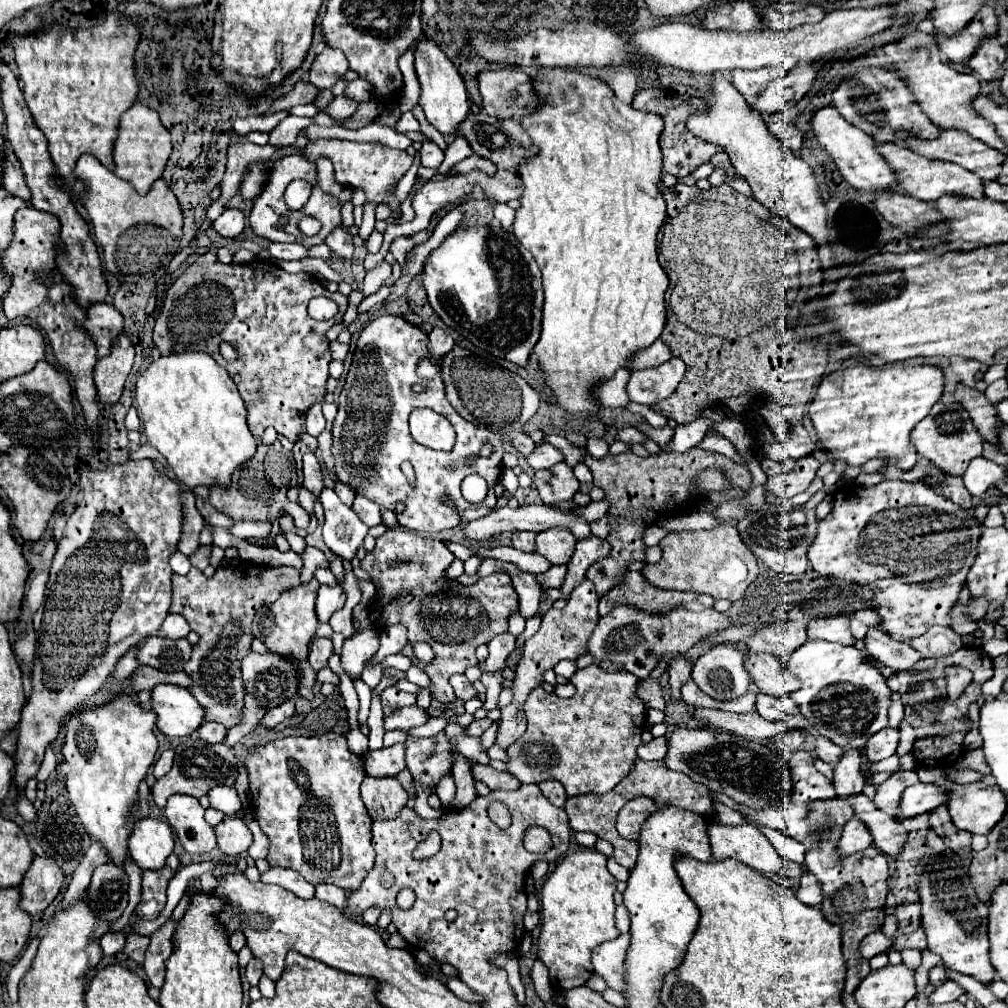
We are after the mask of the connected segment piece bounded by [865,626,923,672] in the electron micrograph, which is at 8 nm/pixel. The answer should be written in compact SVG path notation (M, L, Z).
M873 626L865 638L867 650L871 652L873 658L877 658L879 662L883 662L885 666L893 668L895 672L901 670L911 670L915 666L915 662L919 662L923 656L913 650L909 644L905 642L897 642L893 640L887 632L883 632L879 626Z

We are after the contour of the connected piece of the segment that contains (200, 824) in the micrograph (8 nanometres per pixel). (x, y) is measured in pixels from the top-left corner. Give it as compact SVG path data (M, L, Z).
M175 794L167 800L165 816L177 834L181 846L191 854L211 852L215 848L215 832L203 818L203 806L197 798Z

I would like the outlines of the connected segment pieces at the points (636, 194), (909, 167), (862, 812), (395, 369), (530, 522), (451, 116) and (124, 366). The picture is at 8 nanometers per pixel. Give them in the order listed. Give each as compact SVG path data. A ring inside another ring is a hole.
M539 68L539 74L535 78L535 90L541 98L539 108L521 118L523 128L529 132L531 140L539 148L539 156L527 160L525 164L519 166L519 176L523 180L523 196L521 208L517 210L517 218L513 224L513 232L519 238L519 242L533 254L535 262L539 264L543 272L543 292L545 292L545 304L543 304L543 330L541 338L535 346L535 354L539 360L539 368L545 374L545 382L551 388L555 402L569 414L577 418L597 418L597 412L601 404L597 398L593 398L593 386L599 382L605 382L611 378L619 368L627 368L629 360L639 352L641 348L651 346L663 332L665 328L665 290L669 286L669 276L661 268L657 260L657 232L665 220L665 198L661 194L661 148L659 148L659 134L663 130L663 120L657 114L649 112L639 112L633 110L631 106L623 104L613 90L591 76L585 76L575 70L563 70L563 68Z
M879 144L879 154L889 162L889 166L895 168L899 174L899 192L909 194L923 202L935 202L943 194L955 194L955 196L967 196L967 198L983 198L983 180L975 176L969 170L963 170L957 164L941 162L941 160L929 160L919 154L913 154L909 148L901 144Z
M865 794L847 798L847 804L855 810L855 816L867 824L871 836L875 838L875 846L881 846L881 852L897 858L899 850L903 850L907 842L907 830L903 824L897 818L883 814Z
M385 314L385 316L375 318L369 326L365 326L361 330L361 336L357 340L357 350L353 354L353 362L351 362L351 368L349 368L349 374L347 374L347 382L345 382L343 392L339 396L339 412L337 412L337 418L333 420L333 432L331 432L333 434L333 446L331 446L331 454L333 454L333 462L335 462L335 478L339 482L349 486L353 492L371 498L381 508L393 510L397 514L397 520L399 520L401 526L405 526L409 530L415 530L415 532L429 532L429 534L433 534L433 532L441 532L441 530L447 530L447 528L455 528L457 524L461 524L461 516L459 514L463 510L477 508L477 506L469 504L467 500L463 500L461 490L459 490L463 478L469 476L469 474L479 474L489 484L489 494L487 494L487 498L479 506L495 508L497 496L493 492L493 486L499 482L499 476L501 476L501 470L503 470L501 458L505 454L505 438L499 432L491 432L487 428L479 428L479 426L467 422L447 402L447 398L445 398L445 384L443 384L441 372L437 372L437 376L433 380L419 378L415 368L417 368L417 364L421 360L431 360L431 354L429 354L429 336L419 326L413 326L413 324L409 324L407 320L403 320L399 316L387 316ZM413 384L427 386L427 392L415 394L411 390ZM415 408L431 408L431 410L435 410L437 414L445 416L451 422L451 426L455 428L455 434L457 434L455 448L451 452L431 450L427 446L417 444L411 438L411 434L409 434L409 414ZM483 442L493 444L495 452L493 452L491 458L477 458L479 448L481 448ZM467 456L475 456L475 460L471 464L467 464L465 462ZM405 460L409 460L413 464L413 468L415 468L415 474L417 474L417 486L415 488L411 488L407 484L407 478L401 472L401 464ZM441 494L451 496L455 500L455 506L441 504L441 500L439 500Z
M533 504L533 506L521 506L521 508L517 508L517 510L513 510L513 508L509 508L509 506L499 508L499 510L493 510L493 512L491 512L489 516L485 516L485 518L467 522L467 524L463 526L463 536L465 536L467 542L483 544L483 542L487 542L487 540L491 540L493 536L499 536L499 534L503 534L503 532L515 532L515 530L519 530L519 532L523 532L523 530L543 532L543 530L553 528L553 526L569 528L569 530L575 534L577 540L583 540L583 538L587 538L587 536L591 534L589 524L587 524L581 516L577 516L575 512L571 512L571 510L567 510L567 508L561 508L561 506L547 506L547 504L537 506L537 504Z
M425 38L419 40L417 46L413 48L413 52L415 52L417 78L421 82L421 100L419 100L419 106L423 108L425 118L443 136L457 134L459 124L465 120L465 116L469 112L469 98L467 98L467 90L465 90L463 78L459 76L457 68L451 64L451 60L431 40L425 40Z
M121 332L111 344L111 354L99 358L93 370L99 400L103 404L115 404L121 398L123 384L133 368L135 350L125 332Z

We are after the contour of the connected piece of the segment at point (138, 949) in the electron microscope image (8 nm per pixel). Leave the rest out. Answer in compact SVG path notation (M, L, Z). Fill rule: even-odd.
M131 932L131 934L127 936L125 946L123 946L123 954L127 954L133 962L141 964L147 946L149 946L149 938L147 938L147 936L139 936L139 934Z

